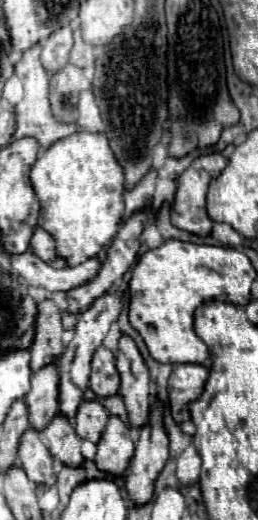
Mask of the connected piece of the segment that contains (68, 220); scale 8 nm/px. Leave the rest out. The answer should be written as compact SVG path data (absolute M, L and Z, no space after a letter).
M84 130L54 142L38 156L30 180L42 206L38 226L52 234L56 252L68 266L98 256L112 242L124 214L124 170L116 162L106 134Z

